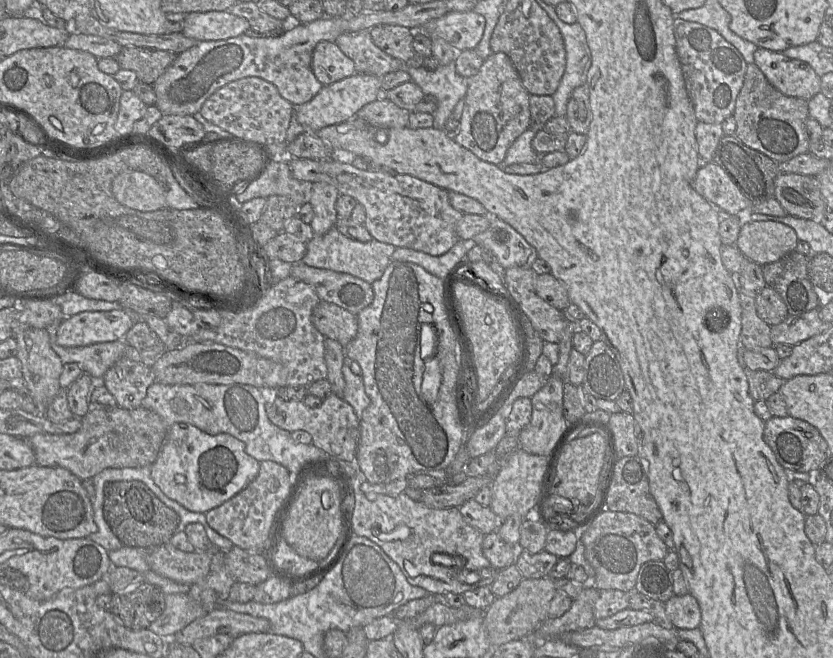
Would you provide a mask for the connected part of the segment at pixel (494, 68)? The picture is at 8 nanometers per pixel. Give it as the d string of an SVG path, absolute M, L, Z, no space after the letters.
M493 52L478 73L468 78L460 130L454 141L479 159L499 165L514 141L530 127L529 97L510 58L503 52Z

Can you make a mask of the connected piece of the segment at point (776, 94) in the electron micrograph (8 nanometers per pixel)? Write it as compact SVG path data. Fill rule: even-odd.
M754 63L748 64L732 115L736 121L736 138L778 163L784 162L808 152L805 130L808 116L808 101L784 95L769 83Z

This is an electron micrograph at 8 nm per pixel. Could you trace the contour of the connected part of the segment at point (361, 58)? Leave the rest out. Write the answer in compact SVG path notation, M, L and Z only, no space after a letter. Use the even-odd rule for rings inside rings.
M369 30L342 34L334 42L353 60L356 72L383 77L407 69L407 63L390 56L373 42Z

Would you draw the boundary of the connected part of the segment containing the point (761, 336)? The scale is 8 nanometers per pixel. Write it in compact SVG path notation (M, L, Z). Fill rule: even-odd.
M740 290L741 301L741 334L740 349L771 347L773 344L770 333L771 326L757 314L755 305L756 294Z

